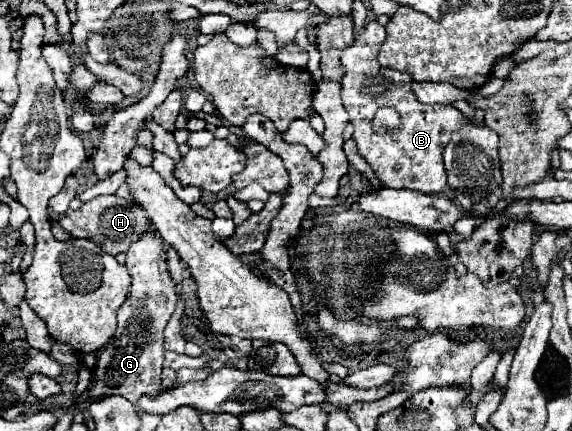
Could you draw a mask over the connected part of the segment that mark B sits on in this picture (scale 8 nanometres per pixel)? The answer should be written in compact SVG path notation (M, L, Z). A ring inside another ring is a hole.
M372 19L364 23L352 45L342 53L342 65L346 69L342 77L342 103L354 125L352 139L384 187L442 193L446 187L446 169L442 163L444 145L450 141L452 131L468 121L452 105L422 105L410 89L410 75L382 67L376 57L384 37L384 27L378 19ZM380 107L394 107L400 115L400 125L394 129L374 129L372 119Z

